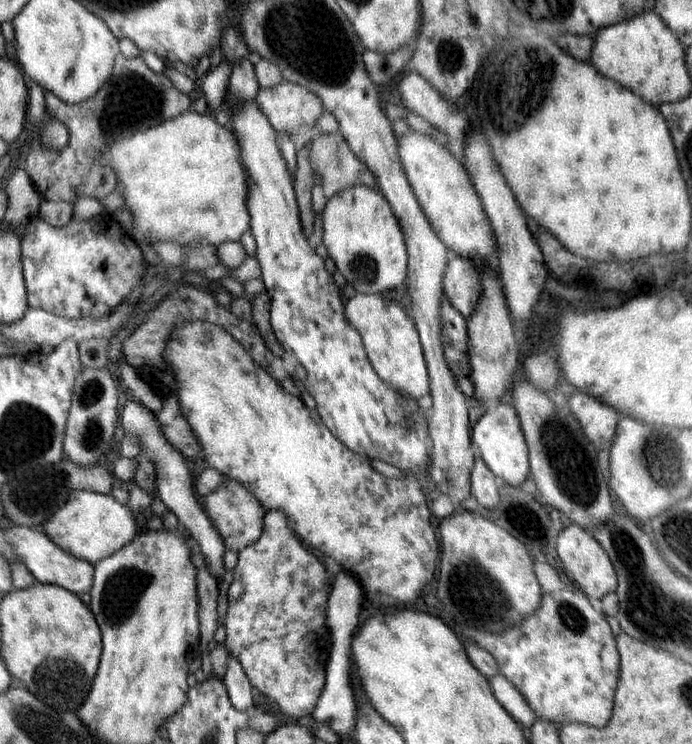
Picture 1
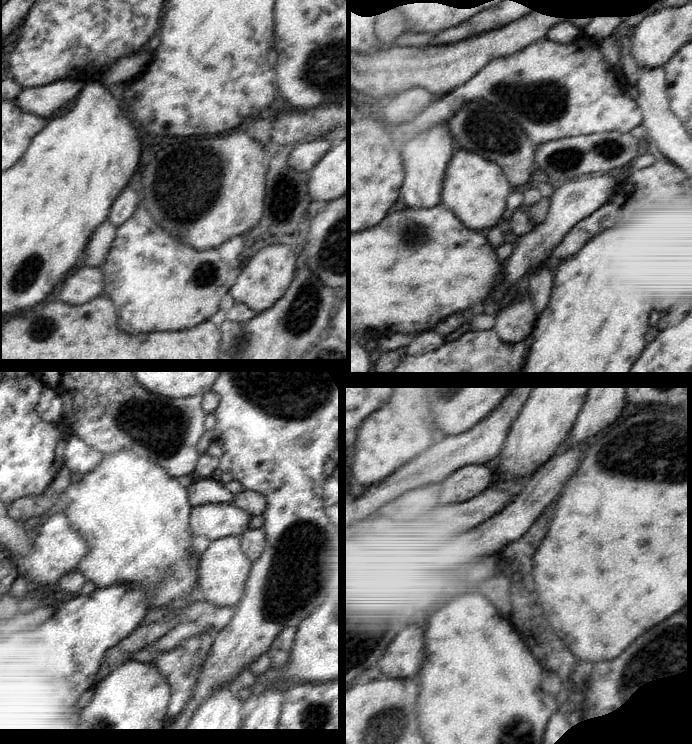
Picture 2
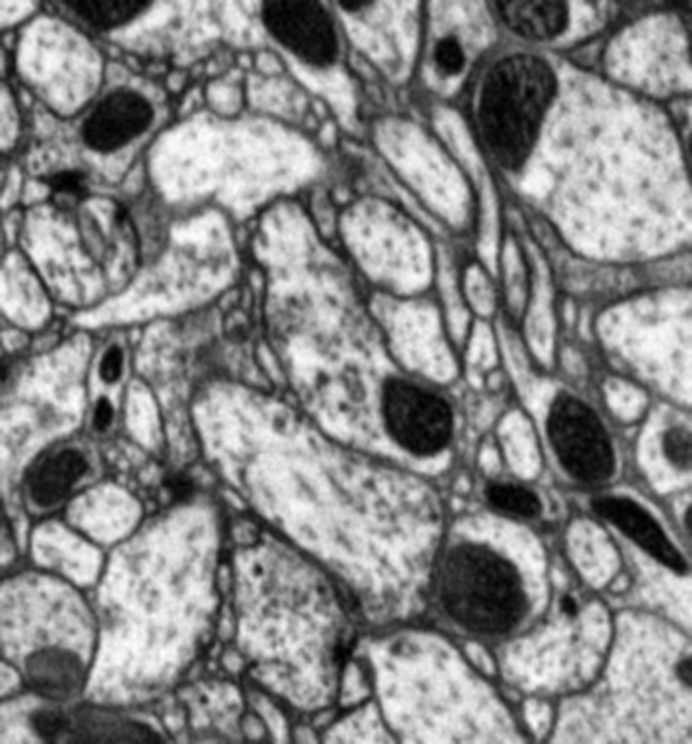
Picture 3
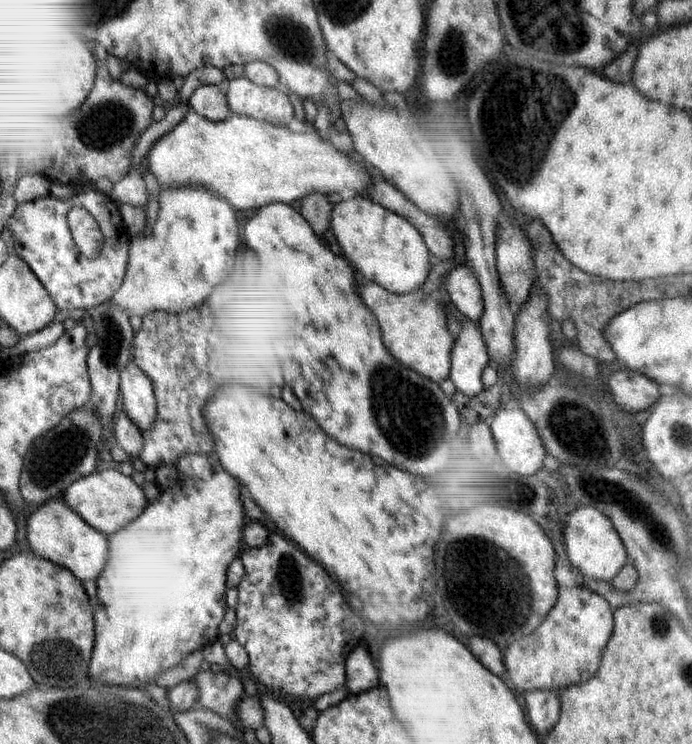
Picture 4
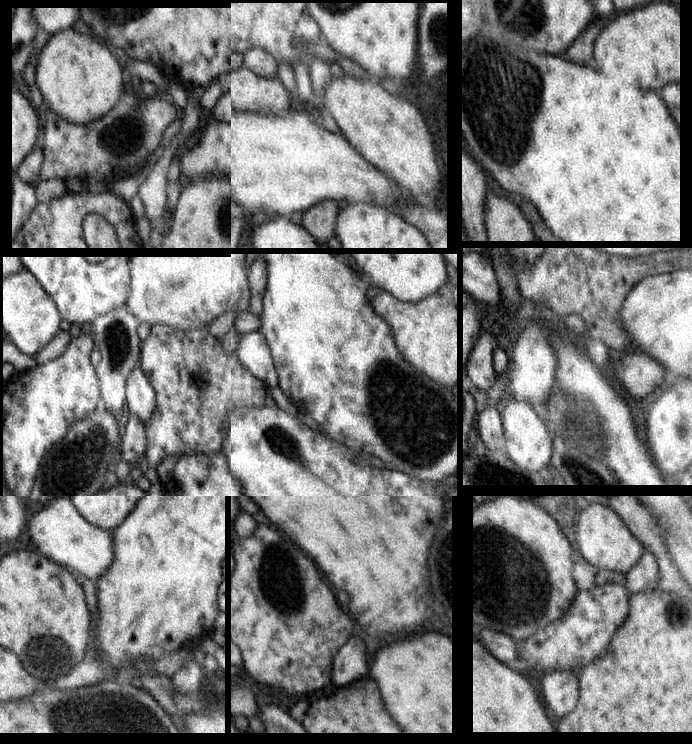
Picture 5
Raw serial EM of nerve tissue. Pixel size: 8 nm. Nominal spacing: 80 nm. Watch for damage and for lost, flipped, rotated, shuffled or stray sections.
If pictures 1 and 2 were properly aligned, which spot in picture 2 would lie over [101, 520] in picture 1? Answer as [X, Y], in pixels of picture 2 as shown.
[477, 194]

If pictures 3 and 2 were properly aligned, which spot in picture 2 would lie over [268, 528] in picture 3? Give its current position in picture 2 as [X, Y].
[523, 353]

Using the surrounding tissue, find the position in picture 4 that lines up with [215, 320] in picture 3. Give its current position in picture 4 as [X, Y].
[210, 310]

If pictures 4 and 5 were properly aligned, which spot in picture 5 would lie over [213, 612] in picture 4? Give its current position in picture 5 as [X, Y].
[206, 608]

